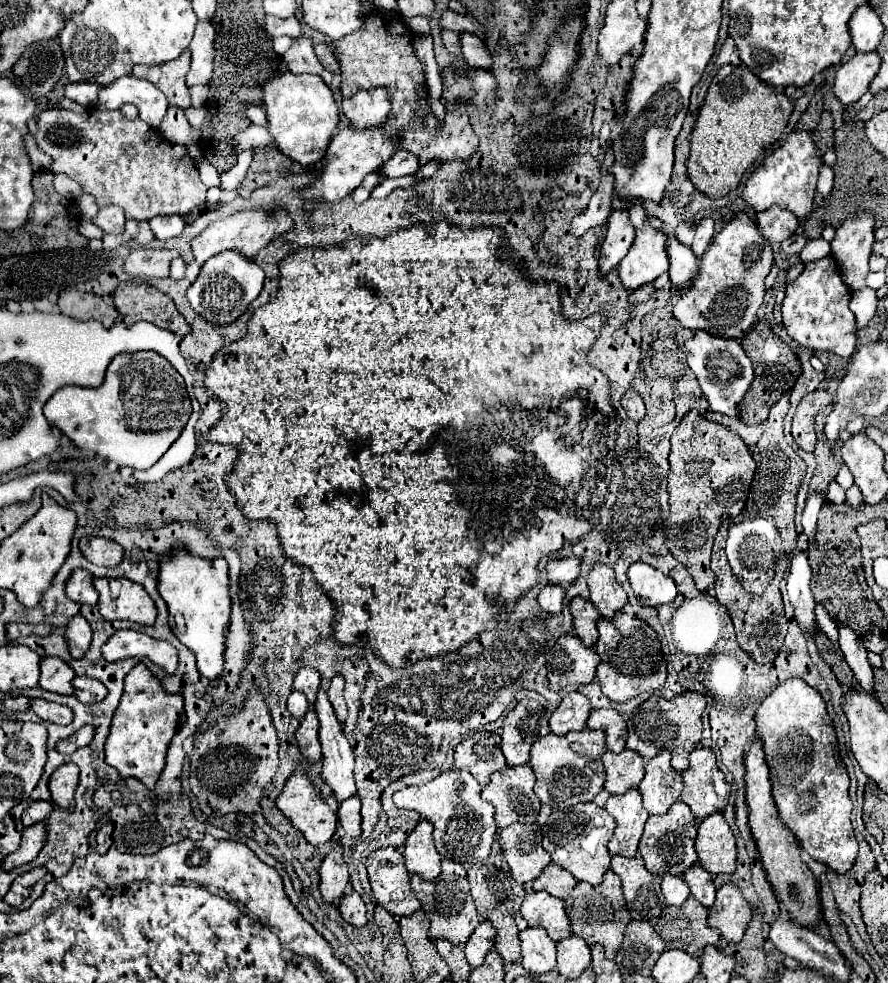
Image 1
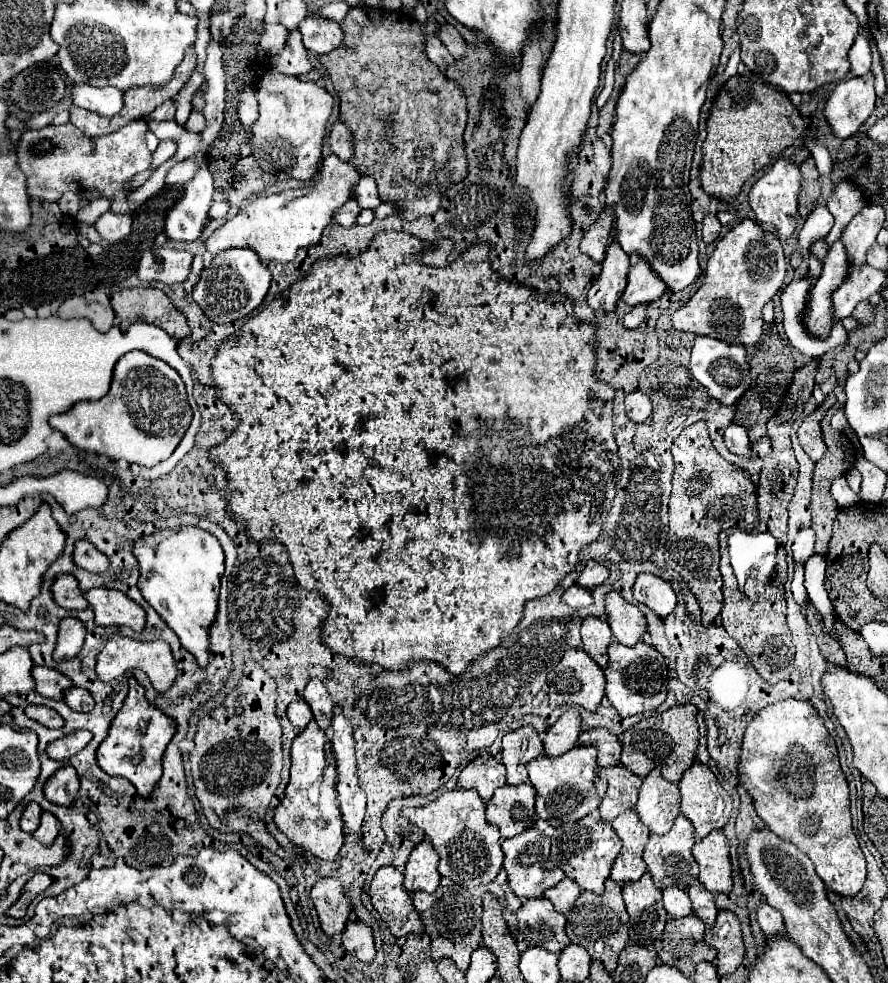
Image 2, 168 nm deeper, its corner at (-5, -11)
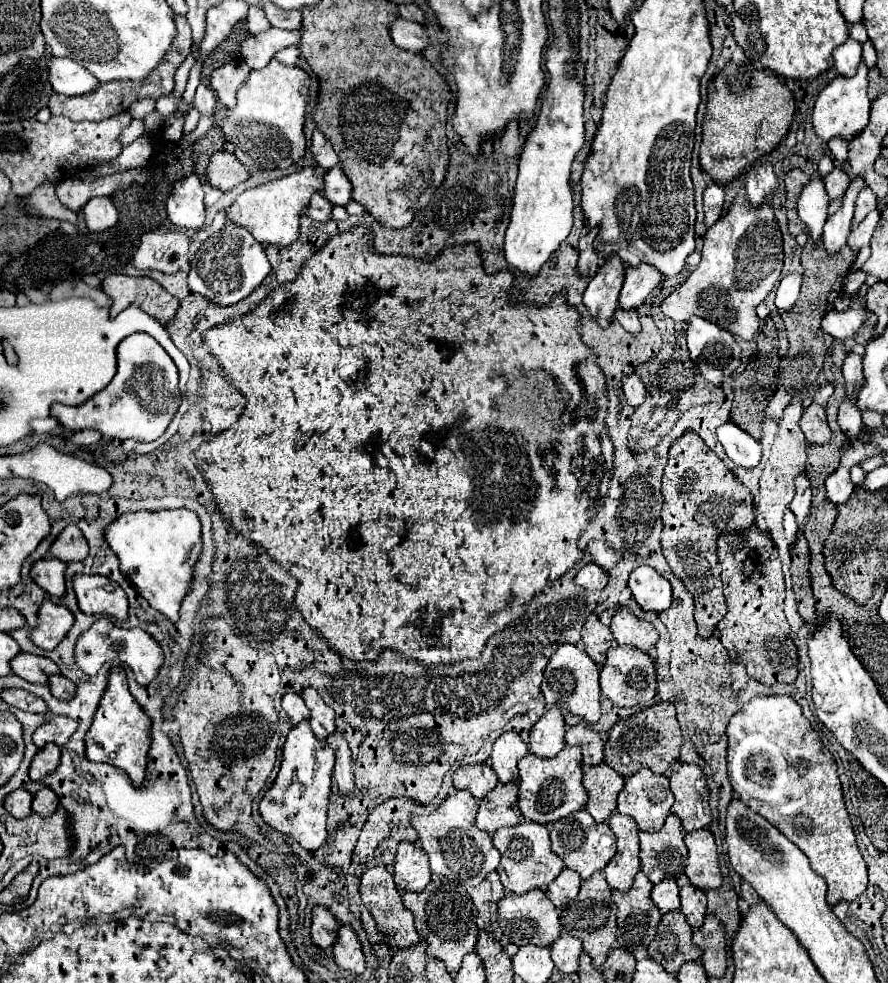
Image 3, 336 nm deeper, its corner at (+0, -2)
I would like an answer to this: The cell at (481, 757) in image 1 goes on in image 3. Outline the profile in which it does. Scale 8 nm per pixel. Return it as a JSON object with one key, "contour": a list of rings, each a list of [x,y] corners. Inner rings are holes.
{"contour":[[[487,763],[463,765],[453,773],[455,789],[467,789],[477,799],[483,799],[497,783],[499,783],[499,779],[497,779],[493,767]]]}

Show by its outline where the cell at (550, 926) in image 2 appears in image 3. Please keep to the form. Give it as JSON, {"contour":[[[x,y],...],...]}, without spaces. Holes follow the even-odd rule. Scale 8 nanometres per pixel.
{"contour":[[[533,889],[525,895],[505,895],[499,901],[499,919],[503,935],[507,935],[515,945],[533,943],[537,947],[551,947],[561,935],[561,923],[555,905],[549,901],[543,889]]]}

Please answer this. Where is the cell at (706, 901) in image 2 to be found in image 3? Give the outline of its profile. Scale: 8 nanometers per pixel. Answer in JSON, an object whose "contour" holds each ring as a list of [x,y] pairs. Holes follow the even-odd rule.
{"contour":[[[685,885],[681,889],[681,913],[685,913],[687,923],[691,927],[699,927],[707,915],[707,899],[705,891],[693,885]]]}

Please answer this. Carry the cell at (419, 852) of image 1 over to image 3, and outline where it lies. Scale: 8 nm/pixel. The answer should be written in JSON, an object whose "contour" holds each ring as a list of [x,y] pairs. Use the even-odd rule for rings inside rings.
{"contour":[[[401,841],[397,845],[397,859],[393,873],[399,893],[423,891],[431,881],[431,869],[425,851],[409,841]]]}

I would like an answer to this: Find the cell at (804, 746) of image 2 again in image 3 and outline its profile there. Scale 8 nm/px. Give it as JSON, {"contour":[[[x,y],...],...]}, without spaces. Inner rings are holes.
{"contour":[[[791,695],[753,697],[735,713],[727,725],[727,767],[729,781],[739,799],[755,813],[765,817],[789,841],[793,841],[811,861],[811,869],[827,883],[827,901],[833,907],[839,901],[853,901],[867,889],[867,867],[857,849],[849,813],[845,809],[837,765],[829,749],[821,743],[819,733],[811,727],[801,707]]]}

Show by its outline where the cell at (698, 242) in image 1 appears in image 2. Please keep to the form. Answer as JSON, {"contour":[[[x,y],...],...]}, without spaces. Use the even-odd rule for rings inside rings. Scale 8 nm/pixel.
{"contour":[[[706,214],[704,220],[702,220],[702,240],[704,240],[706,244],[712,244],[712,242],[718,238],[720,228],[722,228],[722,224],[720,224],[720,220],[716,218],[716,214]]]}

